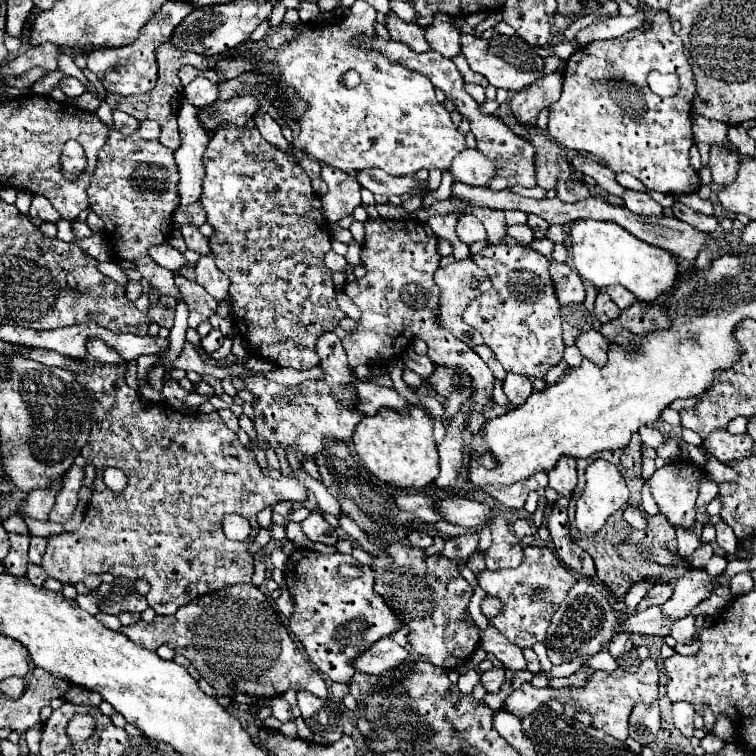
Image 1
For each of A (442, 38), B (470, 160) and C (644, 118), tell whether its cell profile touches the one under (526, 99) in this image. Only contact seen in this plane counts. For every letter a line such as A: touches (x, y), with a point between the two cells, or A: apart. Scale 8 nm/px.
A: apart
B: apart
C: touches (560, 93)

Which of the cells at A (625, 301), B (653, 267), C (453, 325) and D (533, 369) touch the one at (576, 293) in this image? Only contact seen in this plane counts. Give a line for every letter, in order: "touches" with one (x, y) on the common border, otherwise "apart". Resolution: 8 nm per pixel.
A: apart
B: touches (577, 272)
C: apart
D: touches (553, 283)

